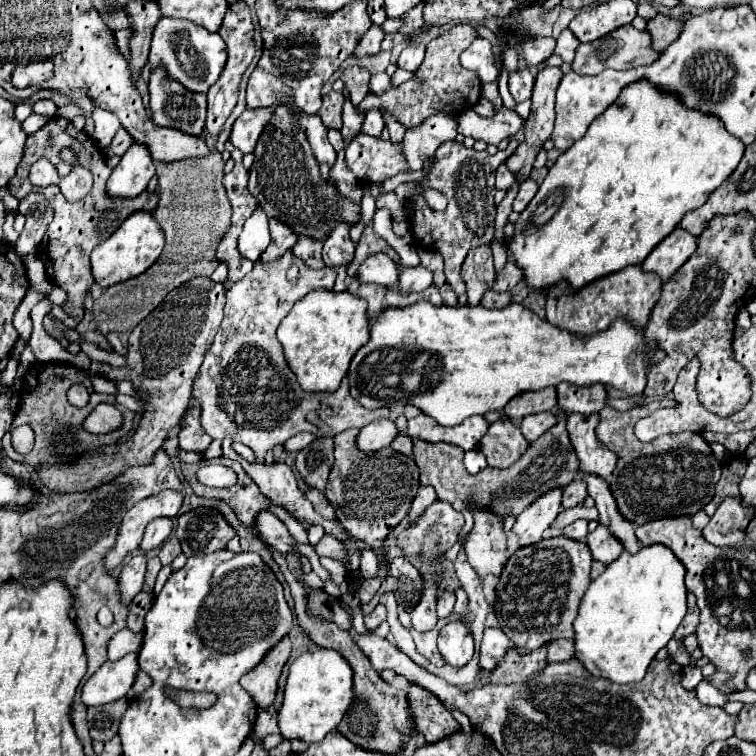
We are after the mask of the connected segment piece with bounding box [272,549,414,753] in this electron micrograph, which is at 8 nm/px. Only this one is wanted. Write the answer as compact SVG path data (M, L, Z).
M272 551L272 559L278 563L278 567L282 569L290 589L292 589L292 599L294 599L294 613L298 617L298 623L302 627L302 631L306 633L306 637L310 637L318 647L326 647L326 649L334 649L338 651L352 667L354 671L354 701L348 709L348 713L344 715L342 723L338 725L338 731L350 739L354 745L366 749L366 751L376 751L376 753L396 753L400 751L400 747L404 747L404 743L408 743L408 739L414 733L414 721L412 721L412 713L408 707L408 697L404 689L394 689L392 685L388 685L386 681L382 681L380 673L376 669L372 669L368 657L356 647L356 641L352 641L350 633L336 627L336 623L324 623L322 619L314 619L308 615L308 591L304 585L300 585L300 581L290 573L286 557L280 551Z

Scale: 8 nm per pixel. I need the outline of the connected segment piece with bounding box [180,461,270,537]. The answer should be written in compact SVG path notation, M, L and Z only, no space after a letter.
M228 461L228 463L230 463L228 467L232 467L238 473L236 485L228 487L228 489L210 489L210 487L200 485L198 479L196 479L196 469L200 467L198 463L194 463L194 465L182 463L180 469L182 469L184 479L194 489L196 495L208 497L208 499L222 499L222 501L226 501L234 509L234 513L240 519L240 523L244 527L248 527L258 537L258 533L256 533L256 515L260 511L270 509L268 499L264 499L264 495L260 495L260 489L256 487L256 483L252 483L252 479L248 479L248 475L244 475L242 467L238 467L236 461Z

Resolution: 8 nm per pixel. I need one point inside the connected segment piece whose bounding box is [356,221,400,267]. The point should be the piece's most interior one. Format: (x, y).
(370, 241)

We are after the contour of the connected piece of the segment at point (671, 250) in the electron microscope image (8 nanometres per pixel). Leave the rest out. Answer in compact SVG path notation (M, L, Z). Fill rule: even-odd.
M676 227L662 243L656 245L656 249L646 257L642 263L644 271L660 275L662 283L666 283L696 251L696 237L688 231L682 231Z

